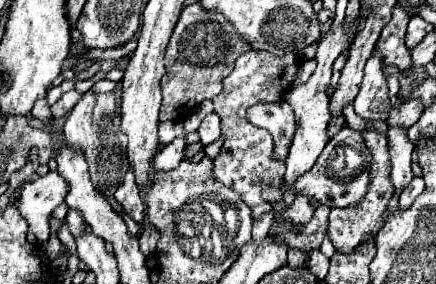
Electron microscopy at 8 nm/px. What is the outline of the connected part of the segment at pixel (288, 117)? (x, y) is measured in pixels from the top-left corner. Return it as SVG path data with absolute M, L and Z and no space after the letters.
M280 100L278 104L256 104L248 110L246 118L250 124L272 134L274 156L278 156L278 160L286 160L296 132L296 116L290 104L286 100Z

